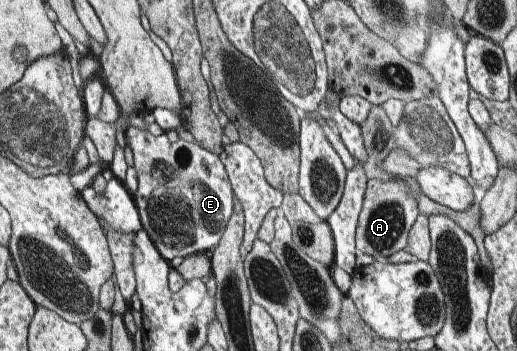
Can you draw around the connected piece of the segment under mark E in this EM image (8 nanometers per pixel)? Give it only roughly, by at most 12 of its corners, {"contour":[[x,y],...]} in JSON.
{"contour":[[132,125],[142,228],[209,254],[234,207],[222,160]]}

